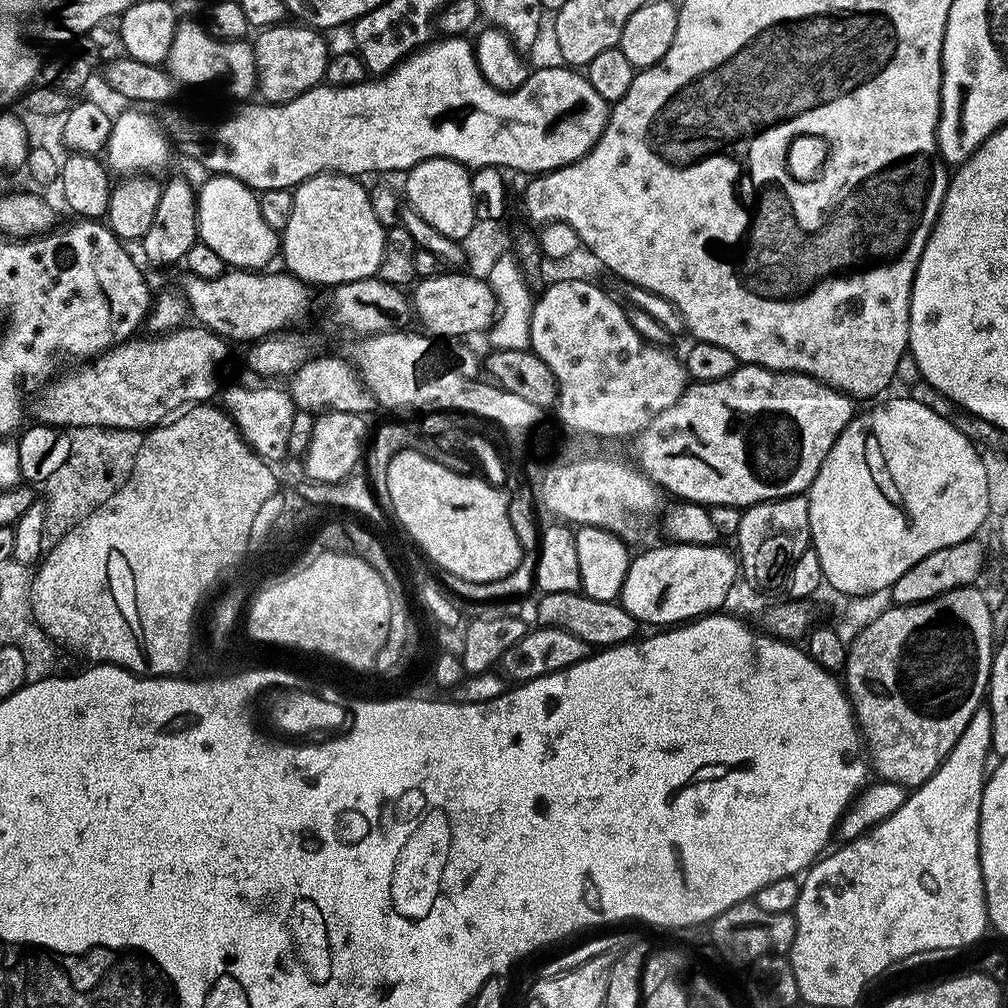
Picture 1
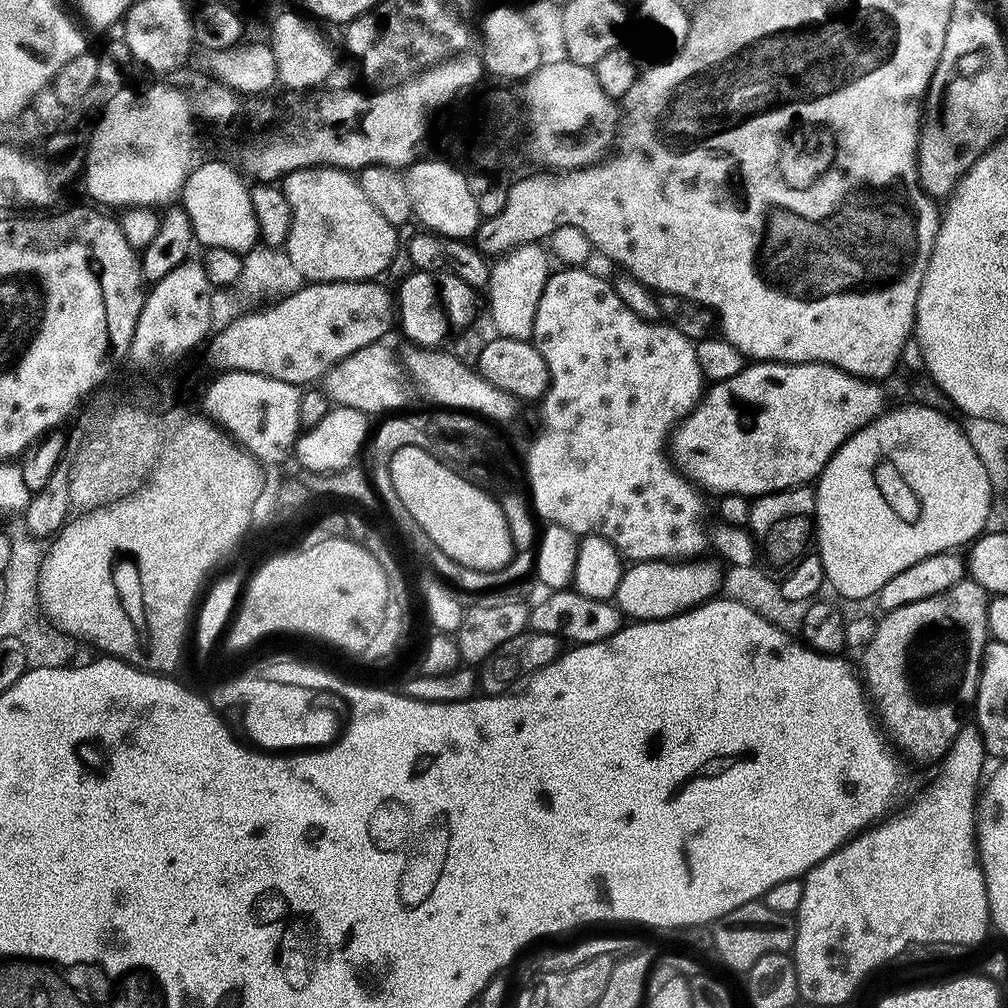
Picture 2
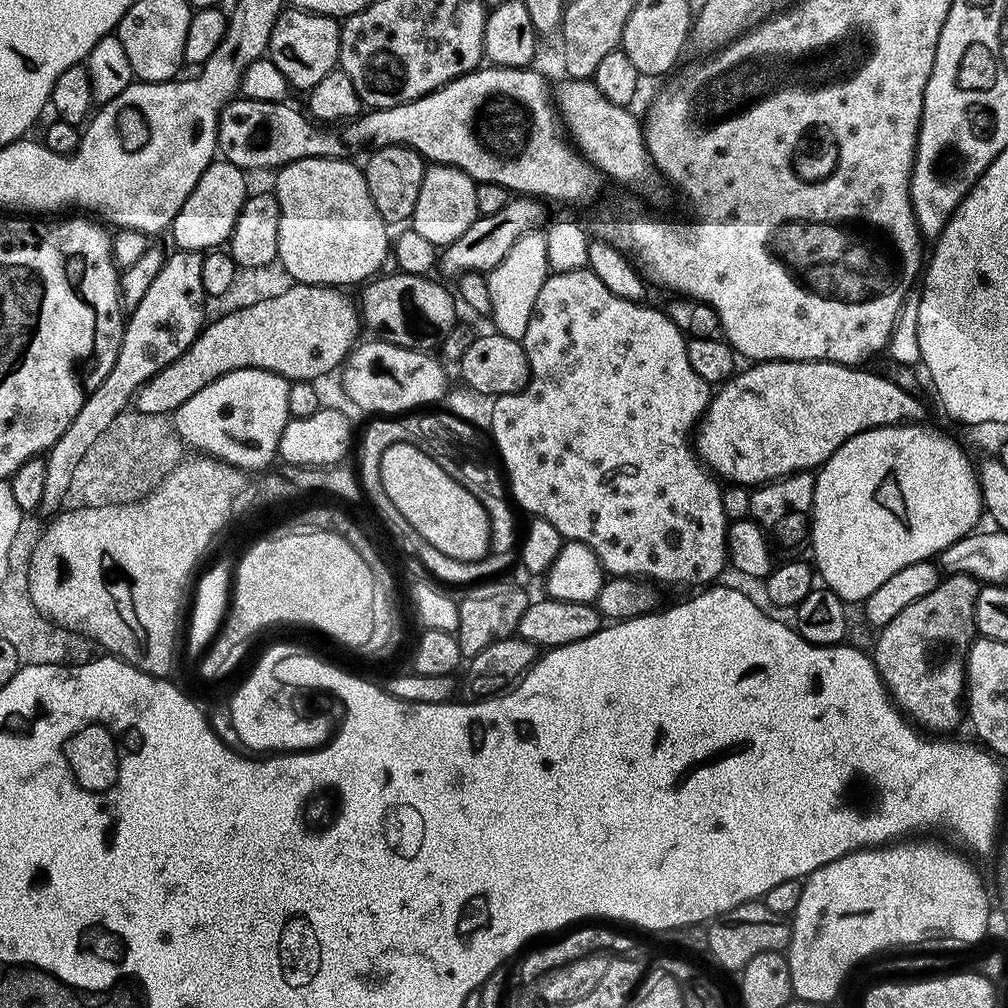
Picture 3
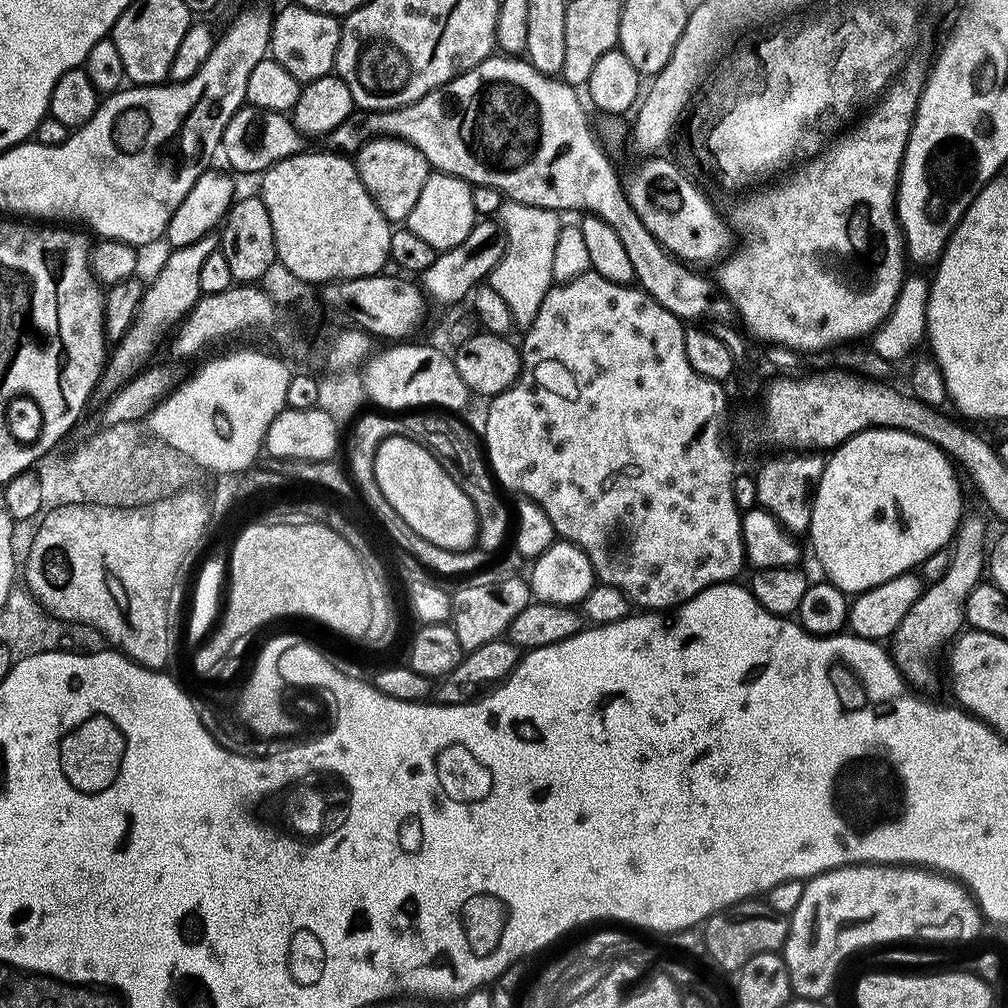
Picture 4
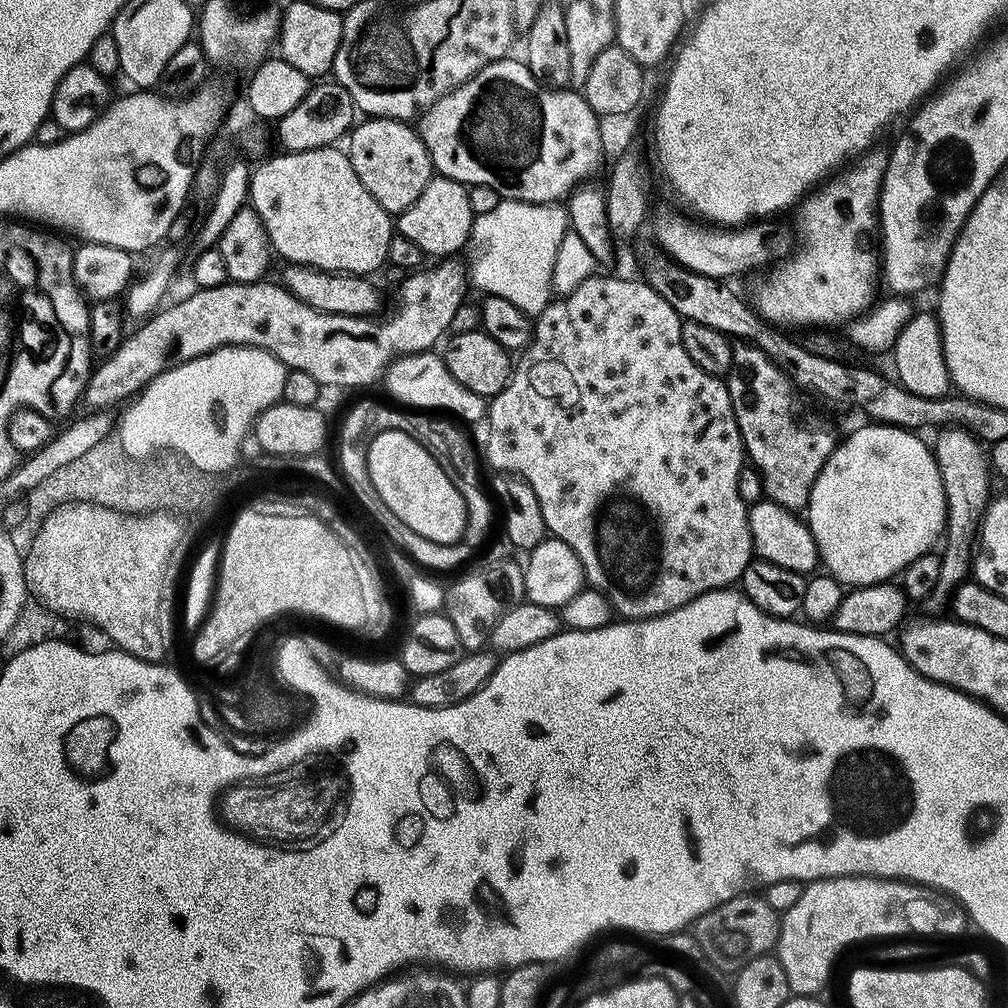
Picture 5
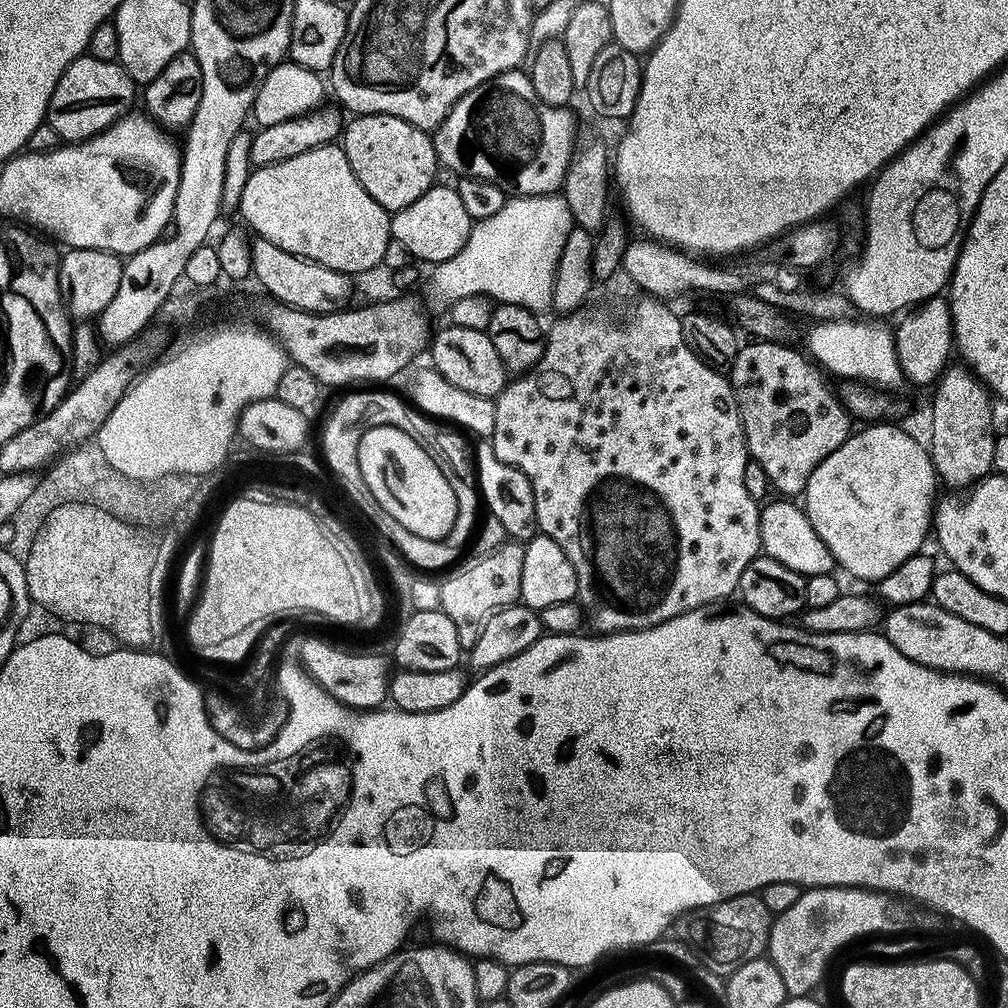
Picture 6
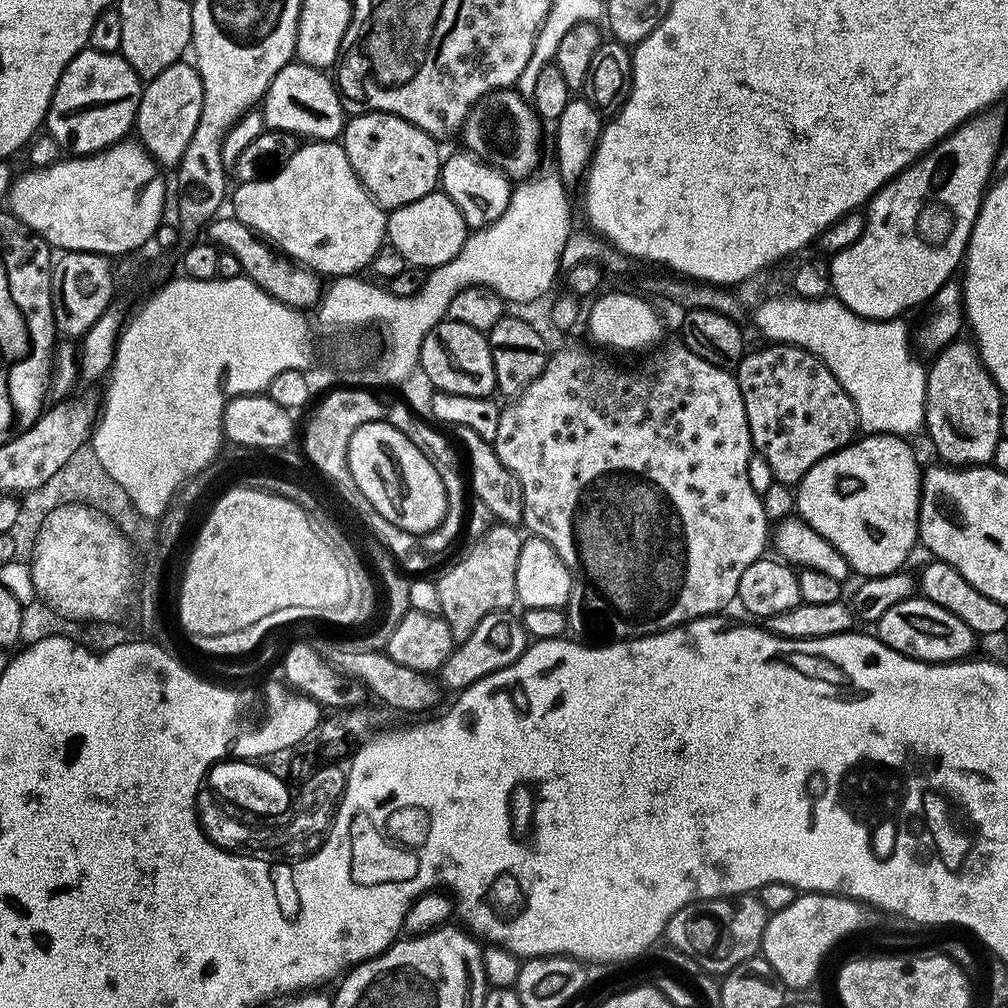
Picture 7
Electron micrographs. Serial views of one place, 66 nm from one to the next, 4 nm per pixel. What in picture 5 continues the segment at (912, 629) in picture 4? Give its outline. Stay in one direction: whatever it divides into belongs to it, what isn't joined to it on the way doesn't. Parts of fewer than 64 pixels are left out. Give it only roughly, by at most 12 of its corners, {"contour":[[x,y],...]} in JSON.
{"contour":[[941,427],[934,455],[948,518],[940,577],[926,597],[945,607],[969,579],[993,495],[989,449]]}

